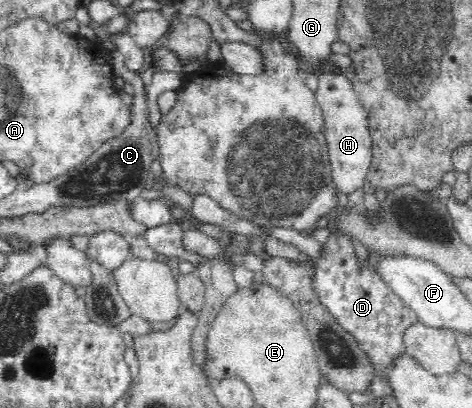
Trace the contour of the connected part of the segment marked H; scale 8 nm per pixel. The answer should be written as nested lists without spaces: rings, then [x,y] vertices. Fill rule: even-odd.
[[[334,65],[323,76],[318,77],[317,98],[321,113],[324,117],[326,146],[330,164],[330,180],[340,199],[345,199],[353,191],[364,186],[364,180],[370,167],[370,147],[372,140],[369,130],[365,128],[365,110],[353,96],[353,88],[349,80],[338,74],[339,68]]]

